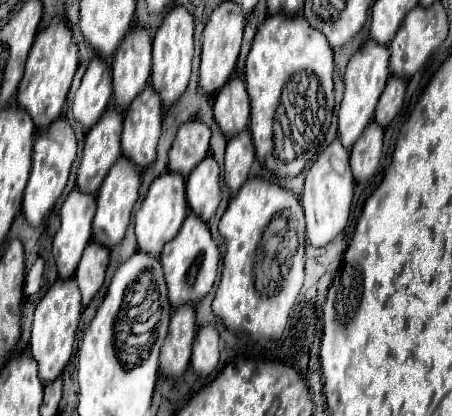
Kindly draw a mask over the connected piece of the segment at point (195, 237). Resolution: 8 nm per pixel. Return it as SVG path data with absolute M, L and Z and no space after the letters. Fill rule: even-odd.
M188 213L188 217L182 223L180 233L170 243L166 243L160 261L162 261L164 277L166 277L166 285L168 285L168 299L170 299L172 307L180 307L180 305L186 305L186 303L196 303L198 299L202 299L210 293L210 289L216 281L216 275L218 275L220 251L218 251L216 241L210 235L208 225L202 219L198 219L194 213ZM194 263L200 267L200 271L198 271L196 283L190 285L188 283L188 269Z

